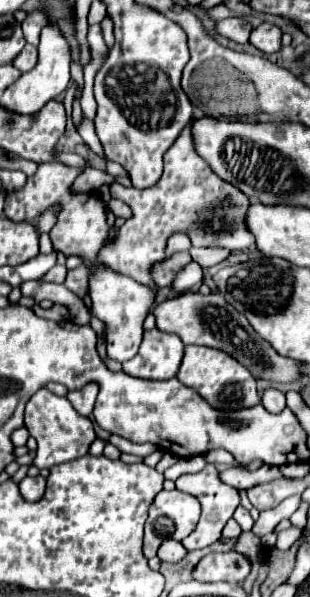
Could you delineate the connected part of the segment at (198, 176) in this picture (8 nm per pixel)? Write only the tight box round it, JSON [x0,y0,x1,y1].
[97,124,255,291]

